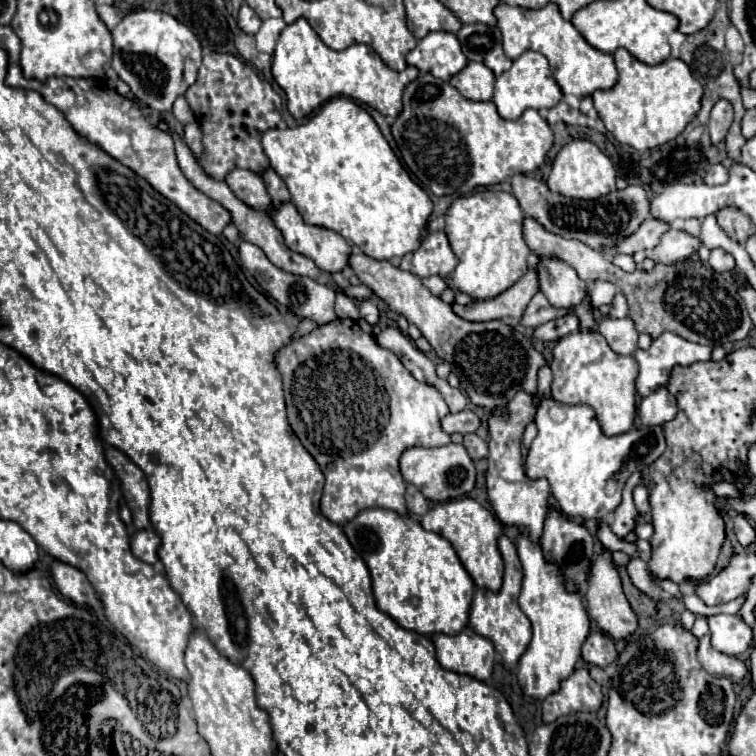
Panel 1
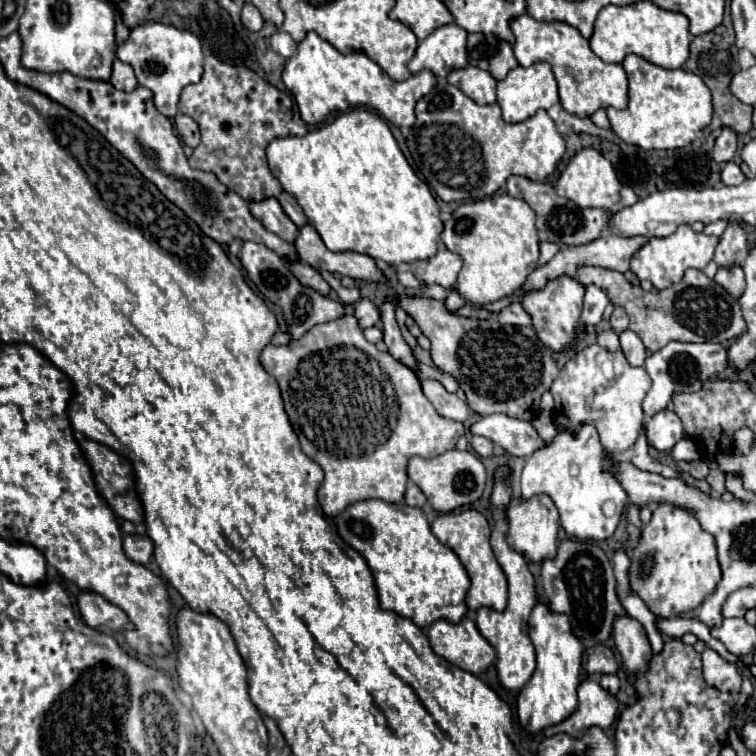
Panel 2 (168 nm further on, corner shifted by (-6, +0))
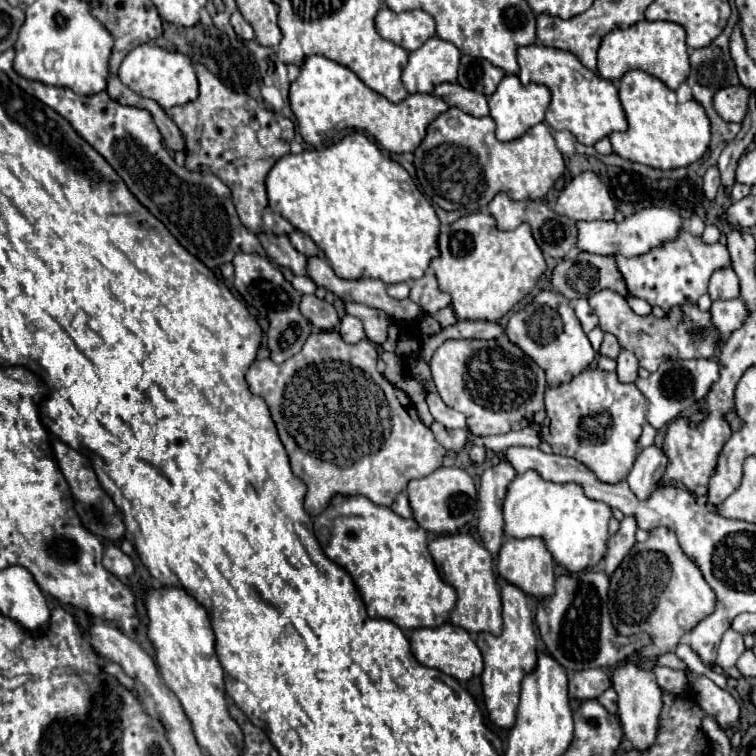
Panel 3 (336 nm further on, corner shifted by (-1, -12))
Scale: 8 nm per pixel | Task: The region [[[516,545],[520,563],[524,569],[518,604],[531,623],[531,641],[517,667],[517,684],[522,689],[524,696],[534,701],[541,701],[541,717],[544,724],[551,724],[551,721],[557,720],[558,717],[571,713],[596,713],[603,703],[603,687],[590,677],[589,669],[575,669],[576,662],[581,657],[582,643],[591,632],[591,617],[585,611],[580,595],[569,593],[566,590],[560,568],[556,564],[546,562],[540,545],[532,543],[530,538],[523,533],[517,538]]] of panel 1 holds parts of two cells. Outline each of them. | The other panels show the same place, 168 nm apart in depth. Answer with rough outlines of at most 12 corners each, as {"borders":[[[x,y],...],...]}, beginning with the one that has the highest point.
{"borders":[[[523,533],[518,604],[531,641],[517,667],[543,701],[574,672],[591,617]],[[575,669],[541,701],[543,723],[596,713],[602,688],[589,669]]]}

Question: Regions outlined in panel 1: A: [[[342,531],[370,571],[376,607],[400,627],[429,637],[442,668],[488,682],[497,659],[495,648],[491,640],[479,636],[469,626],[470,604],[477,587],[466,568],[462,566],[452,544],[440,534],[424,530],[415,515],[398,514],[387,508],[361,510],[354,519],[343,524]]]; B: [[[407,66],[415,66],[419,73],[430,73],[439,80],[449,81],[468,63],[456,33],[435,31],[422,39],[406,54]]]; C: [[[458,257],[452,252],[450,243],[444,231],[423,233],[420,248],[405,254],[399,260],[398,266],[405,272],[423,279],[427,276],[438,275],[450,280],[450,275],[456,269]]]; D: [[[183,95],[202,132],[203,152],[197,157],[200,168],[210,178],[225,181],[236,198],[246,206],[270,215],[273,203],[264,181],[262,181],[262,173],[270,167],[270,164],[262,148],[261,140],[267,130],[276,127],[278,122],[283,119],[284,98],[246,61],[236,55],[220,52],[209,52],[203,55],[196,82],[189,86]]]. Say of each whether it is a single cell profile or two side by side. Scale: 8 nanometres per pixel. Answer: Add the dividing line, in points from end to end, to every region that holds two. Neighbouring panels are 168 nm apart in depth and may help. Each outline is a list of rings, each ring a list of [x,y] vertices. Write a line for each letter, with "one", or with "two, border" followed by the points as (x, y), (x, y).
A: two, border (468, 625), (466, 624), (453, 635), (437, 632), (430, 638)
B: one
C: one
D: two, border (261, 177), (249, 169), (238, 167), (232, 169), (226, 175), (225, 180)

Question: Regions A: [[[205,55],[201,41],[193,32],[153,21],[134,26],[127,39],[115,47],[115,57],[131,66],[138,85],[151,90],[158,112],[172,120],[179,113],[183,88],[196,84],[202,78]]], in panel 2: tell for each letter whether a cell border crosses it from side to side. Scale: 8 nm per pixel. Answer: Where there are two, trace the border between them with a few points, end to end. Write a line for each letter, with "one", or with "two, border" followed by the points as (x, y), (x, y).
A: one

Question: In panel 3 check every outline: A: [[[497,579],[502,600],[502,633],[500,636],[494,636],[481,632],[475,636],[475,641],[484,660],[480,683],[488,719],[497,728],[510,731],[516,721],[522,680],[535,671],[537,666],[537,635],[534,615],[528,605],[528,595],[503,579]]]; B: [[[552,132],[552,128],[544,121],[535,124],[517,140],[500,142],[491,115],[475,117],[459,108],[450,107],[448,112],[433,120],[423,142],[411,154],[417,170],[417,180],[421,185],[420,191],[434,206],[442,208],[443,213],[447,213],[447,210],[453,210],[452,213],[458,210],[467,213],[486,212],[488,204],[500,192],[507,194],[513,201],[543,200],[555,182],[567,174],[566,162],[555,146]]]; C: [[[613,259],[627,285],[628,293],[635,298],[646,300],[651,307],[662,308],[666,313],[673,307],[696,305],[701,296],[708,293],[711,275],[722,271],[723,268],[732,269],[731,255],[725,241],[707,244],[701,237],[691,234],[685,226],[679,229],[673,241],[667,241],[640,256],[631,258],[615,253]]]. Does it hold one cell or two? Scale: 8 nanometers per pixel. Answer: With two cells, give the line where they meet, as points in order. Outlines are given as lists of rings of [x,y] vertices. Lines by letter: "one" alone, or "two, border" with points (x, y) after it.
A: one
B: one
C: one

